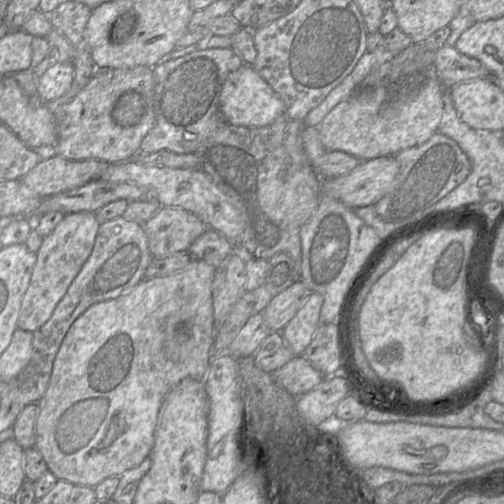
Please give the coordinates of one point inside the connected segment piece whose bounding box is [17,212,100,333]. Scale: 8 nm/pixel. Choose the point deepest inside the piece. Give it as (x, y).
(63, 252)

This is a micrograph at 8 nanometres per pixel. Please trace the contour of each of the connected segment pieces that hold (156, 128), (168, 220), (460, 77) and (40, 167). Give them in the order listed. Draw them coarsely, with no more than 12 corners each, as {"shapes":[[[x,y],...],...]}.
{"shapes":[[[196,50],[153,68],[155,124],[140,156],[194,154],[225,119],[242,61]],[[162,207],[144,224],[152,258],[186,252],[207,229]],[[447,44],[434,53],[445,88],[491,78],[482,62]],[[40,160],[20,181],[45,198],[99,180],[108,165]]]}

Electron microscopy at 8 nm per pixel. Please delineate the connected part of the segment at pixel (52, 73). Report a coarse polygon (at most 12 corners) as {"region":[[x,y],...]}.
{"region":[[53,62],[38,81],[42,103],[63,96],[72,62]]}

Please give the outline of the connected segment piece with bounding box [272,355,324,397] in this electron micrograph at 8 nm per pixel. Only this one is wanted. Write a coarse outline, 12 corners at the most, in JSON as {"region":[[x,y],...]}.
{"region":[[302,355],[272,375],[294,397],[304,395],[324,376]]}

